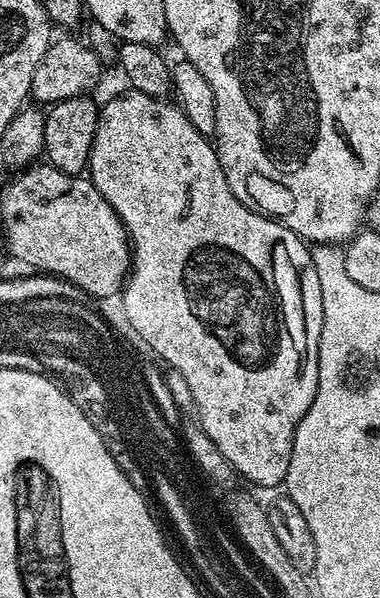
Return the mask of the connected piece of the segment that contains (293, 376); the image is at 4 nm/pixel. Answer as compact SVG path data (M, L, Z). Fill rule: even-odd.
M134 90L126 91L100 107L97 130L91 147L89 179L109 202L109 206L113 206L113 210L127 228L127 238L131 242L131 270L121 295L125 311L133 324L134 335L143 339L187 383L186 391L194 400L194 411L199 412L198 423L238 475L259 488L275 488L278 484L280 487L287 479L295 431L301 418L305 418L309 406L313 406L317 394L317 362L323 307L321 282L317 282L317 266L313 266L311 248L297 234L293 234L293 230L289 230L277 220L272 220L270 216L263 216L252 208L246 208L236 198L233 190L229 190L225 170L221 170L215 144L208 137L201 135L197 126L189 122L189 118L185 118L178 103Z

